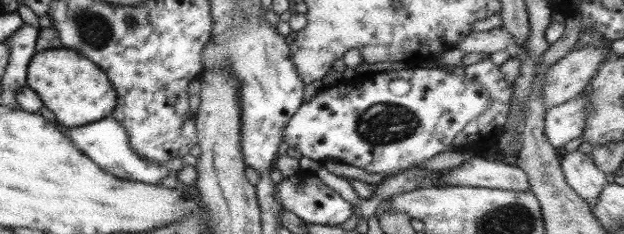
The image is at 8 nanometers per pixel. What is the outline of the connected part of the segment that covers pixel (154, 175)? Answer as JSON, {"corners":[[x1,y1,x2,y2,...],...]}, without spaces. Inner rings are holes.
{"corners":[[111,116,79,127,61,127,61,131,95,165,119,179,153,185,168,175,176,176,184,165,182,158,175,158,162,164,156,164,140,158,129,145,128,134,125,132,125,128]]}

